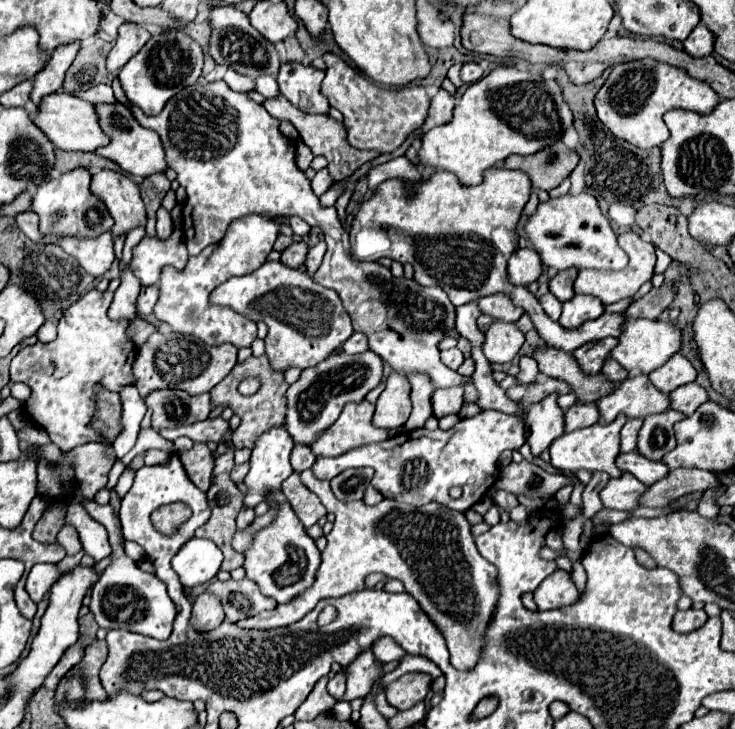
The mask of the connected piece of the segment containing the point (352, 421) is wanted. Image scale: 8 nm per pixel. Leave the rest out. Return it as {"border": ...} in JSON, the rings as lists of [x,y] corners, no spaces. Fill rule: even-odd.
{"border":[[[366,400],[360,404],[346,404],[340,418],[310,444],[312,454],[342,456],[352,448],[386,440],[388,432],[372,424],[372,414],[374,406]]]}

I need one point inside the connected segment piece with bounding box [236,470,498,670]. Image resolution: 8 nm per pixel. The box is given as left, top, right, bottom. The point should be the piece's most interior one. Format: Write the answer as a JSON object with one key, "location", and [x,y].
{"location":[429,548]}

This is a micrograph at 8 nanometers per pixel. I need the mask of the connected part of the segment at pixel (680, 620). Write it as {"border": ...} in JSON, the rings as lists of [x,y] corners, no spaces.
{"border":[[[690,608],[690,610],[678,610],[672,624],[674,624],[674,628],[676,628],[678,632],[690,632],[690,630],[700,628],[706,620],[708,620],[708,616],[706,616],[704,610],[694,610],[694,608]]]}

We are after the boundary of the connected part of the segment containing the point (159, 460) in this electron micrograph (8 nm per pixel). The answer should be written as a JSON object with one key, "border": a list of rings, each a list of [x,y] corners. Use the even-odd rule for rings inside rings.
{"border":[[[150,449],[145,452],[144,462],[148,466],[164,464],[168,460],[169,456],[167,453],[162,453],[157,449]]]}

